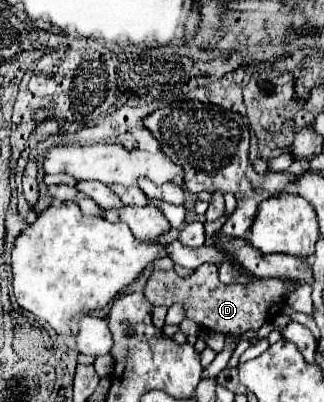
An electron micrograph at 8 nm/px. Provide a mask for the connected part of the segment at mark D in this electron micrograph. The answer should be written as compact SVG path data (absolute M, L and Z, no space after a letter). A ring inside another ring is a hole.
M203 263L195 269L191 277L179 277L175 271L153 271L153 275L147 281L145 297L151 305L165 305L171 307L175 303L181 303L185 307L187 319L195 321L197 325L239 337L245 331L259 331L259 327L281 313L281 309L287 303L287 297L299 287L297 281L277 281L277 279L253 279L249 283L221 283L219 281L219 265L215 263Z

